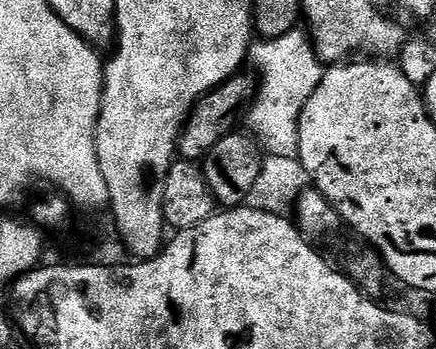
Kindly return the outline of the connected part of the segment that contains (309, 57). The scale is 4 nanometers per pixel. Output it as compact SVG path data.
M299 28L279 38L259 40L249 47L250 65L258 68L258 91L245 115L248 131L270 157L299 158L298 120L303 106L318 89L325 73L312 39Z

